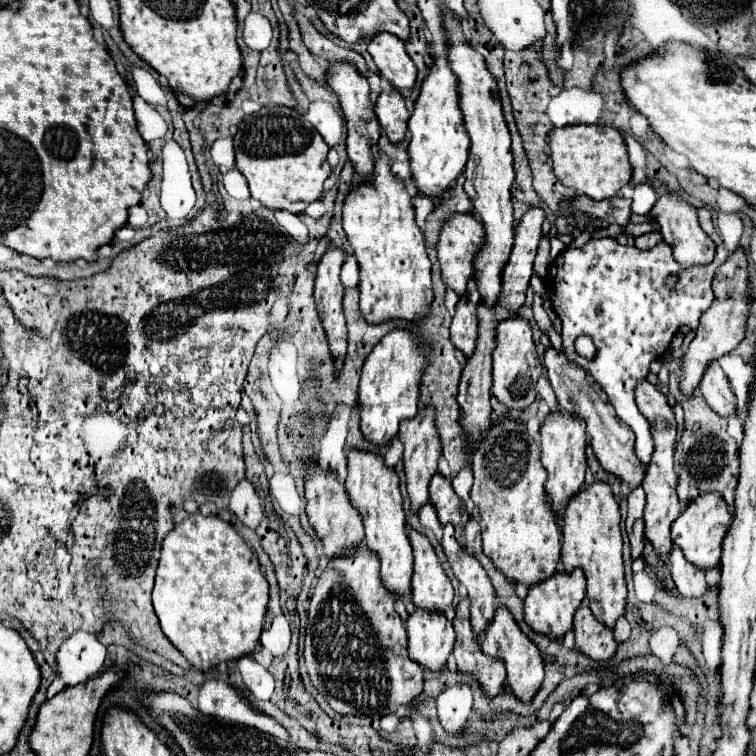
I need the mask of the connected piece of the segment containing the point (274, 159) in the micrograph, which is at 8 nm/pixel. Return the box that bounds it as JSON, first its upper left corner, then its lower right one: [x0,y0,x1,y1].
[235,106,331,214]

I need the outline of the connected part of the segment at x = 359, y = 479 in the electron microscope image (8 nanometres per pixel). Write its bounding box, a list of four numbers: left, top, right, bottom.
[345,450,413,598]

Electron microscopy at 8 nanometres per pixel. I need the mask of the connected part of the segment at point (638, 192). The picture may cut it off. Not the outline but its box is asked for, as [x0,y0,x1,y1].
[633,184,657,214]

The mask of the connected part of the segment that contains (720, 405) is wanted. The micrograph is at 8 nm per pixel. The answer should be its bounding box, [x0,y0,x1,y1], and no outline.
[699,362,737,418]

